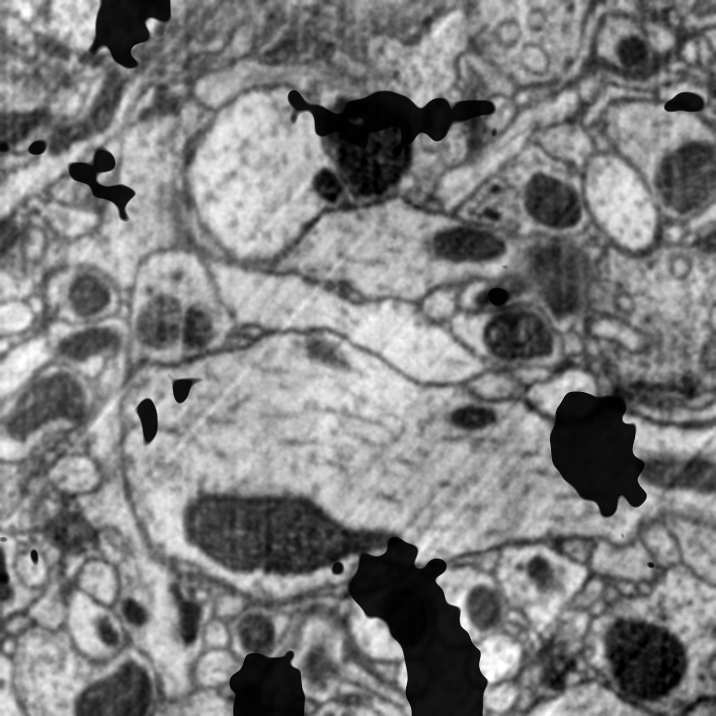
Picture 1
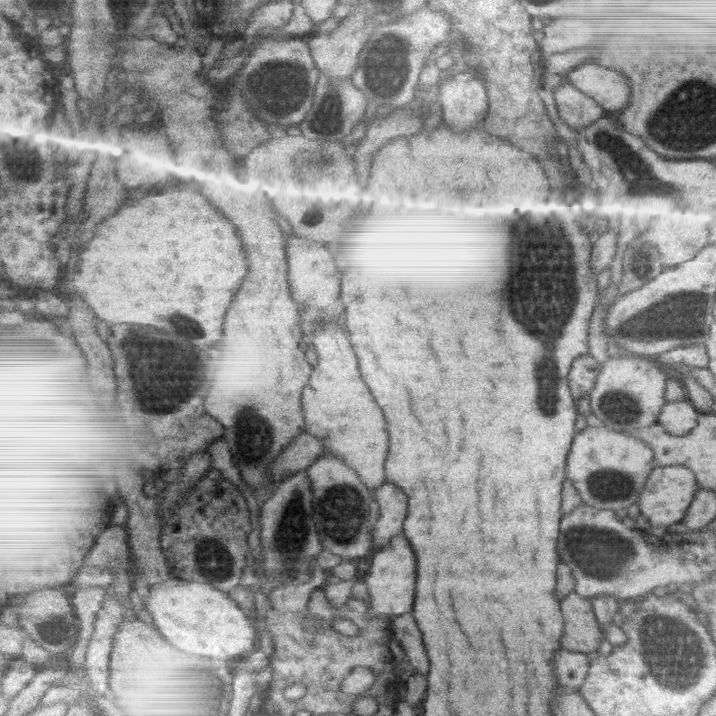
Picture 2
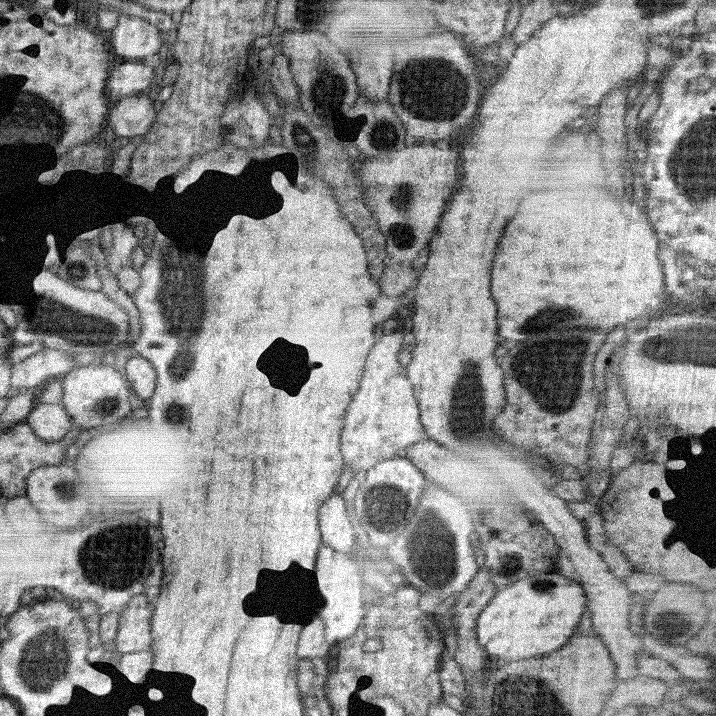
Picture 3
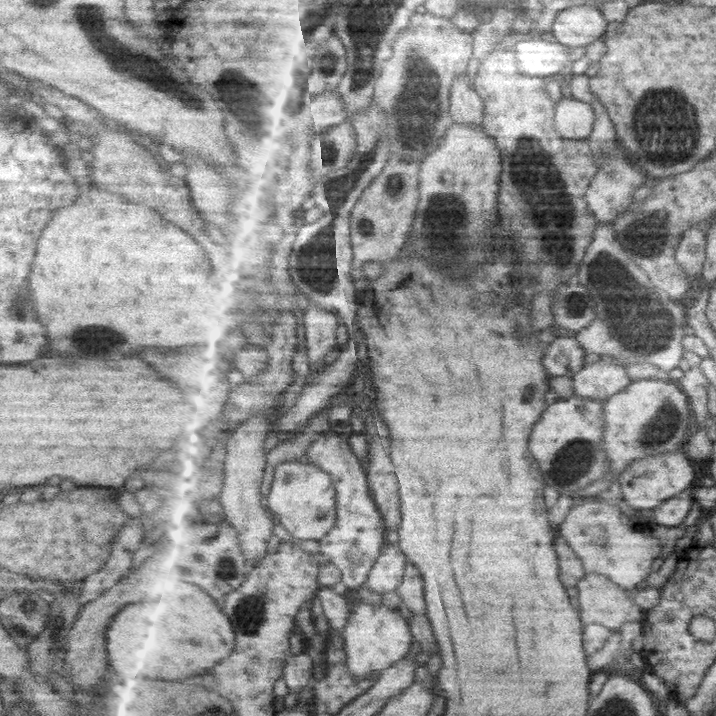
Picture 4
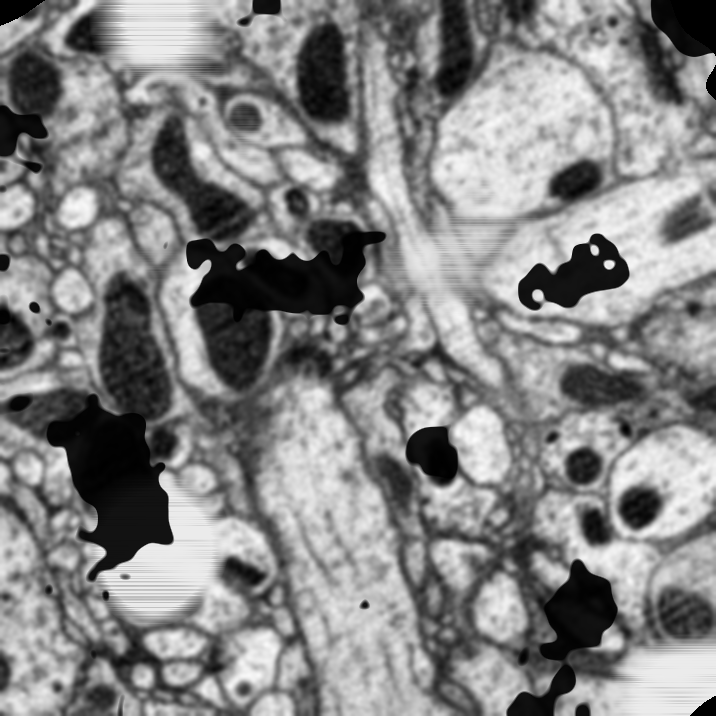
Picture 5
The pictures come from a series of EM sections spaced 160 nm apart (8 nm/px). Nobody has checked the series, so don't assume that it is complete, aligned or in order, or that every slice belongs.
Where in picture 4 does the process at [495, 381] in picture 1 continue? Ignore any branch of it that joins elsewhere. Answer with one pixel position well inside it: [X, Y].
[388, 573]

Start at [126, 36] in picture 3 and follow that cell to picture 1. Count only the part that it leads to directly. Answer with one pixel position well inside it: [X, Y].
[33, 571]

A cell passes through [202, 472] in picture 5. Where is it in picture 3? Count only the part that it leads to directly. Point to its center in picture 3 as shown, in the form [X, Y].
[139, 375]

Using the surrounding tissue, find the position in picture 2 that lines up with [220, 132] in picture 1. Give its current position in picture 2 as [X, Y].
[138, 223]

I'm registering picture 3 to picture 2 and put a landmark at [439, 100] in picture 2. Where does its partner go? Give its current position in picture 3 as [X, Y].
[269, 101]

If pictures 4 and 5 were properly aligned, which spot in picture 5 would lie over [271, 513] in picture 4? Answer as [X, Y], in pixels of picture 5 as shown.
[512, 439]

